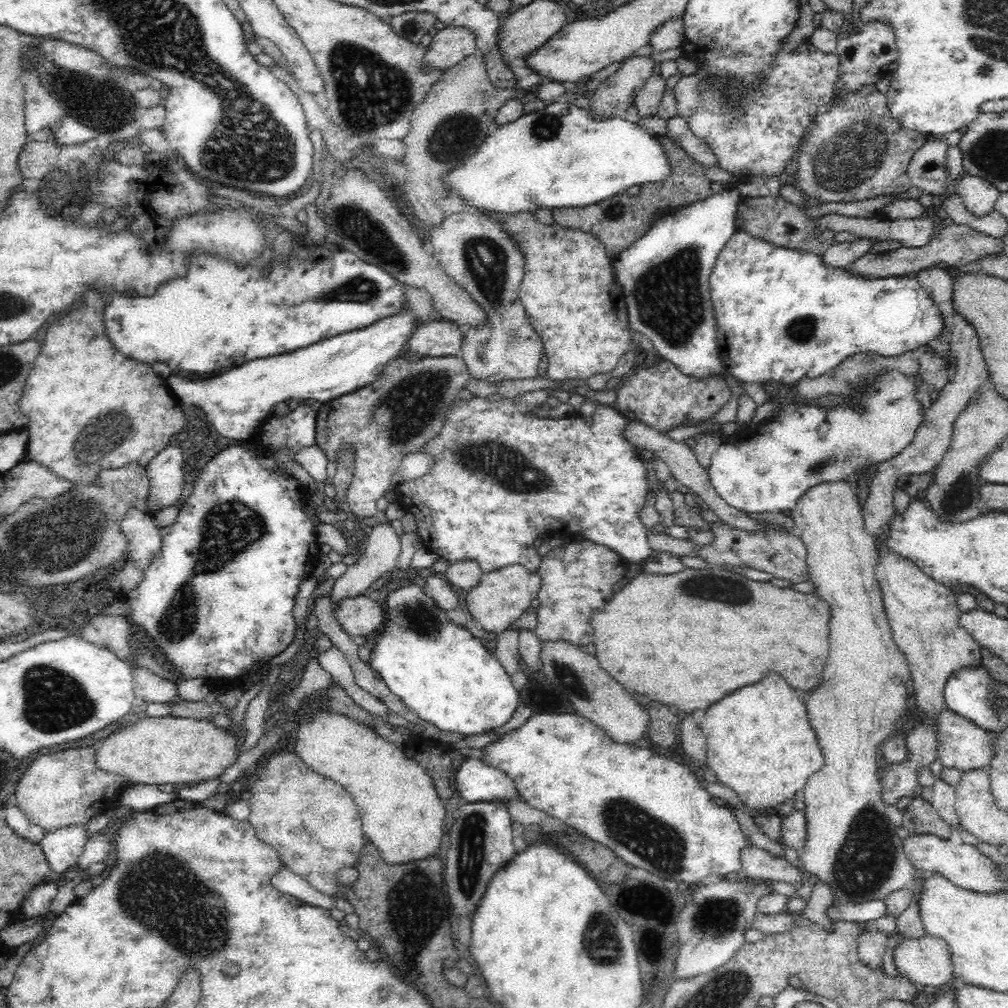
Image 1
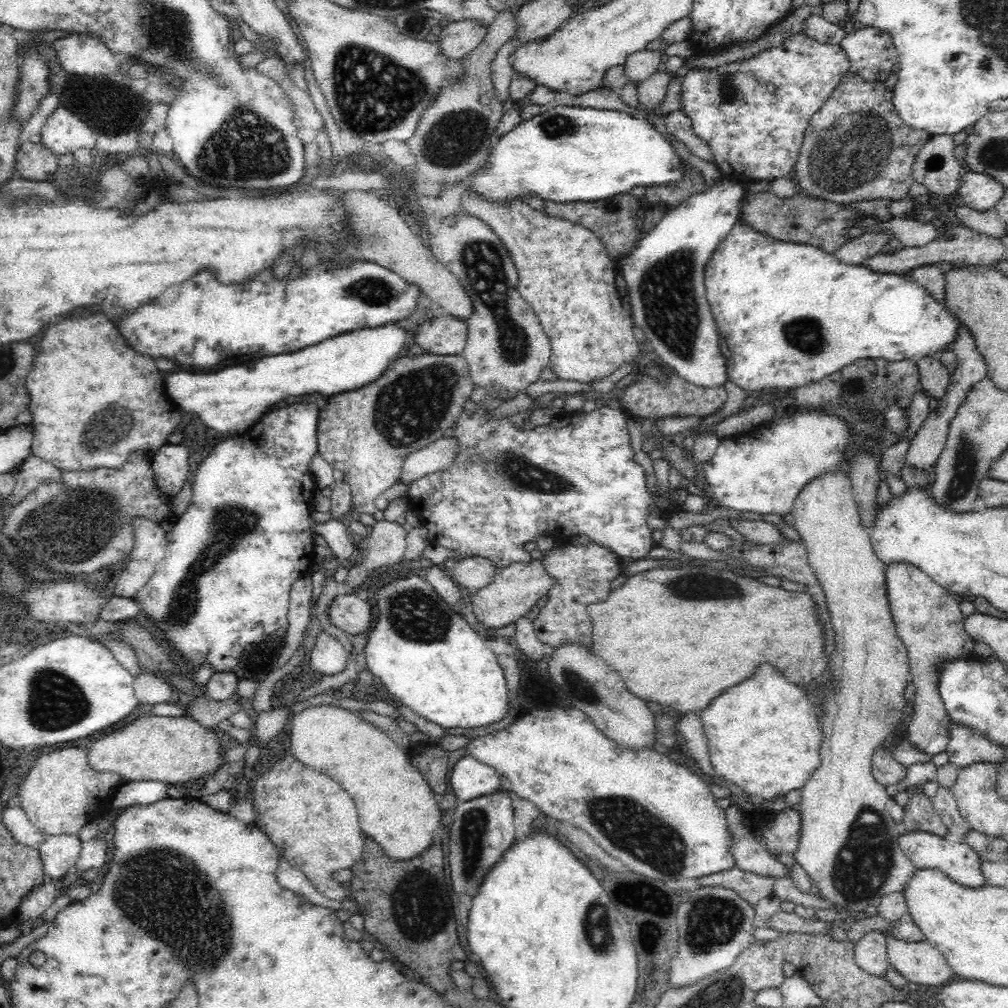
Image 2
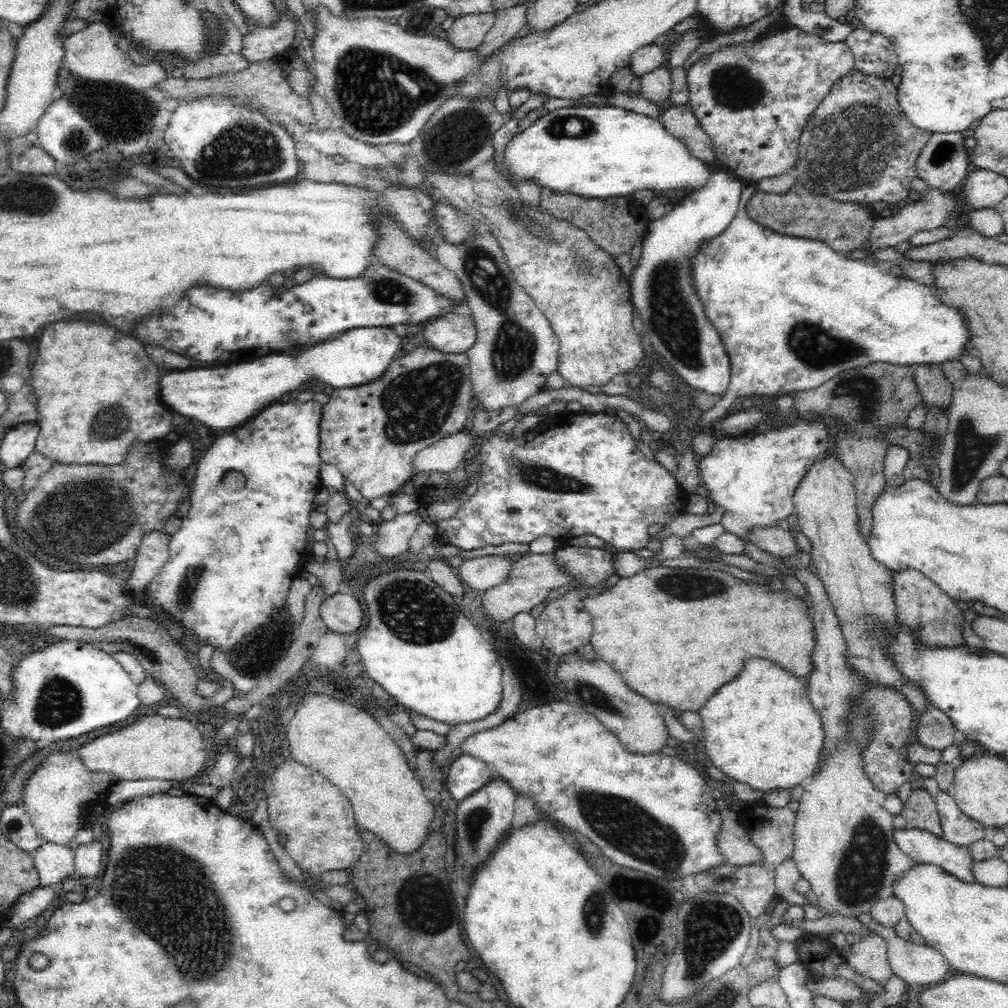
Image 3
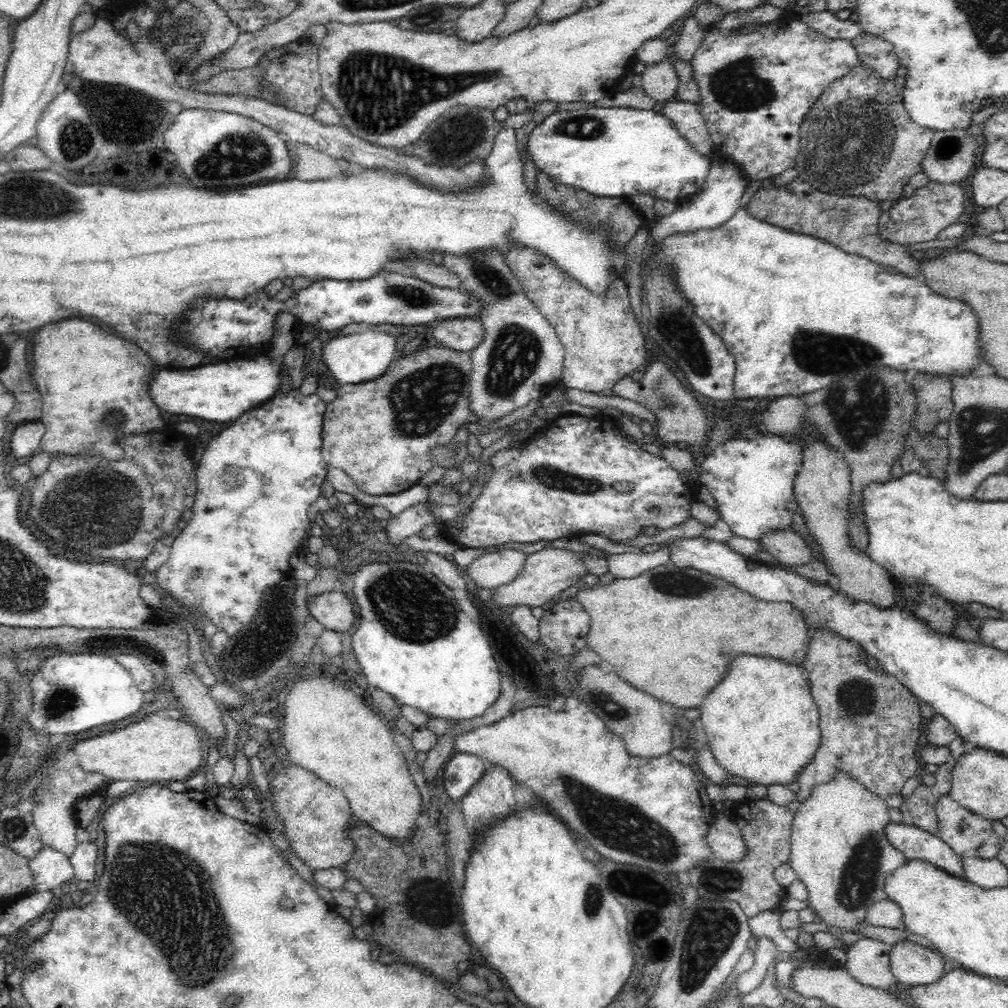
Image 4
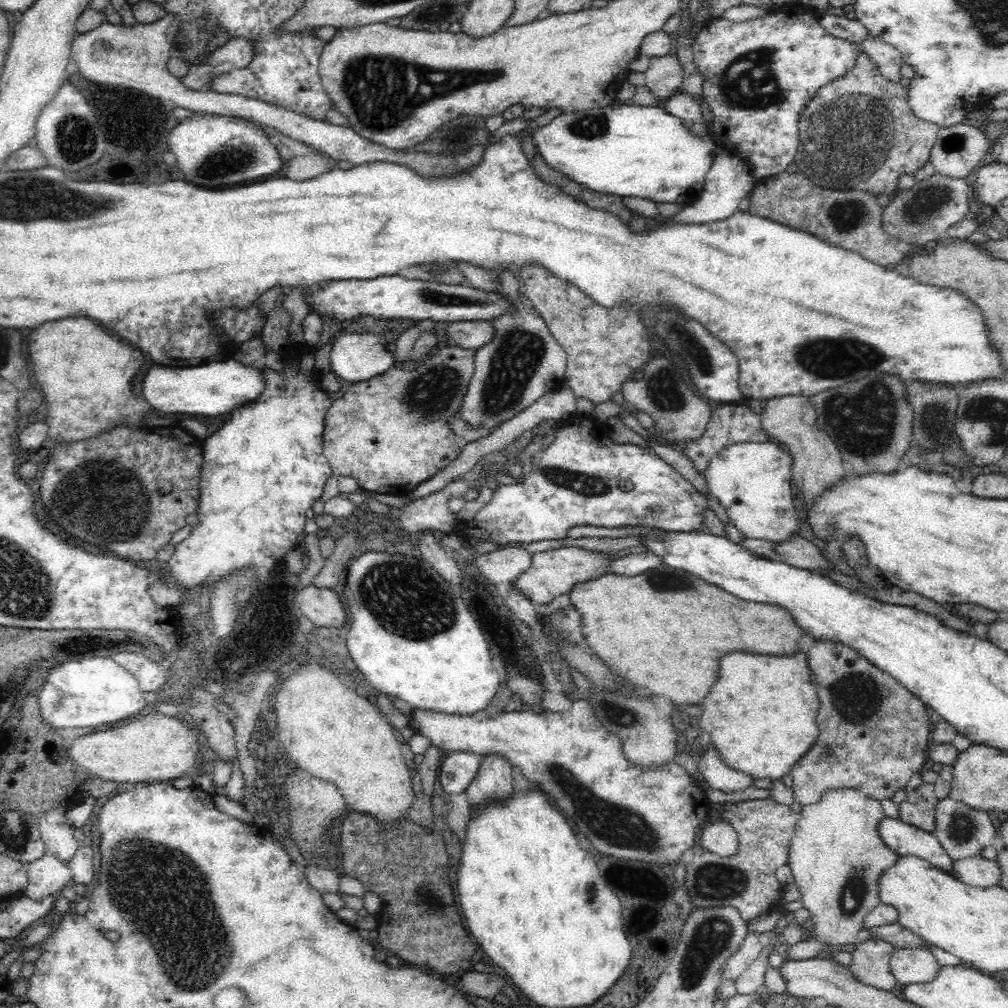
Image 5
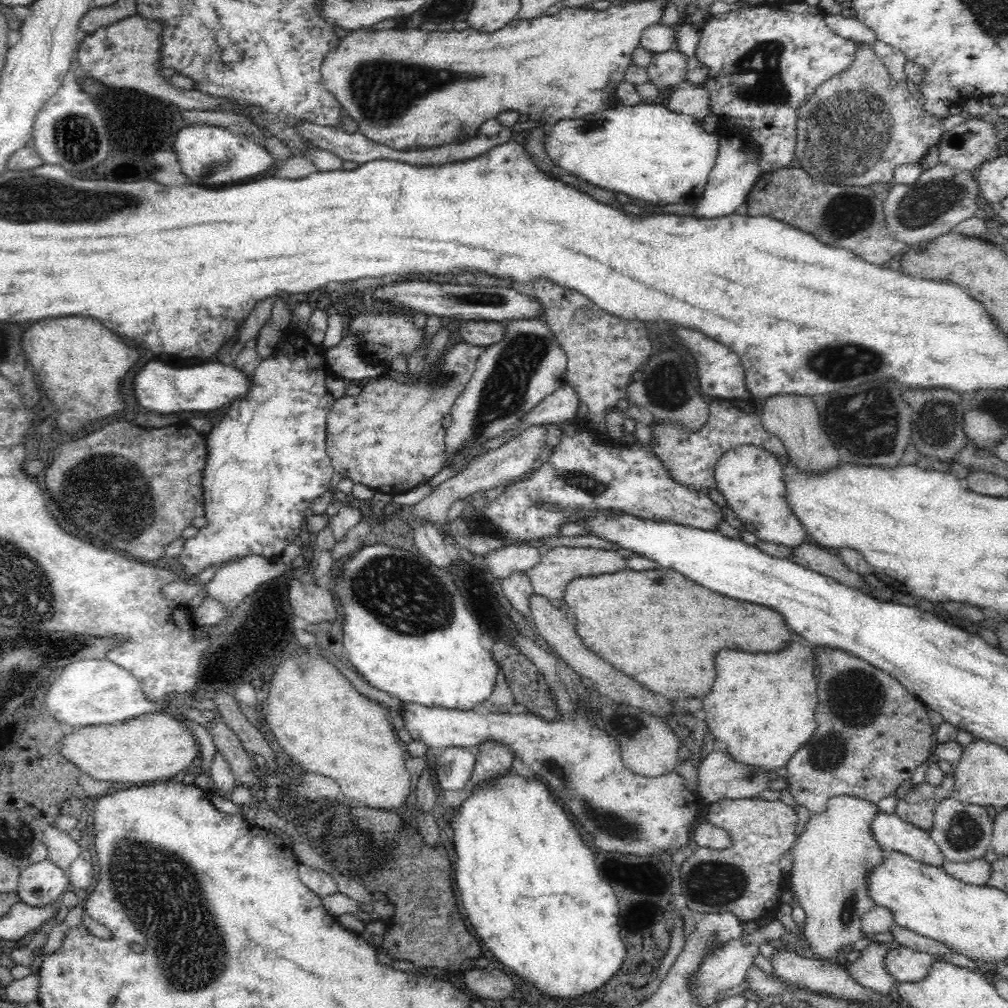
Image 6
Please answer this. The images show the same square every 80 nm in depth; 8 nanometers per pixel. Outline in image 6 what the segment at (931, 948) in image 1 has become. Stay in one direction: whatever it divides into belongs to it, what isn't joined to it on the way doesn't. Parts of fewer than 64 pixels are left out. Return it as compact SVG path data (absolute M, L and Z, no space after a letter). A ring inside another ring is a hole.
M902 945L890 947L884 952L884 969L894 982L918 982L928 976L928 968L935 961L935 956Z

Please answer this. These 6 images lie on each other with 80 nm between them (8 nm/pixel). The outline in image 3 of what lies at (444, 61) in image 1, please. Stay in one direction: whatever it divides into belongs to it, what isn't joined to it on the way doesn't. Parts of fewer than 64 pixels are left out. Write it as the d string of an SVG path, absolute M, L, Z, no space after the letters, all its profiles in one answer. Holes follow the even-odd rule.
M493 8L490 13L462 14L453 20L448 30L450 44L458 50L470 50L482 44L486 34L494 28L497 10Z

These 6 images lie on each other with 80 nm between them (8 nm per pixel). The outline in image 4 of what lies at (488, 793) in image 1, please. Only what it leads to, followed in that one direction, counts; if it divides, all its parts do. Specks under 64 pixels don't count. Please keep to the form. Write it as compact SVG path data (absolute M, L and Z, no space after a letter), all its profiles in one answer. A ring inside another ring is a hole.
M456 752L441 770L446 794L451 800L462 798L476 784L486 765L478 756Z

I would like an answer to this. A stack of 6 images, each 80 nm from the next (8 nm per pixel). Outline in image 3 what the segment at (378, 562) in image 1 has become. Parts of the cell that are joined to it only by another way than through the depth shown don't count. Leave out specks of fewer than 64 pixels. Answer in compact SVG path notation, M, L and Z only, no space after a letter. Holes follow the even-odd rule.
M418 510L405 514L398 513L389 521L375 525L377 534L374 539L374 550L384 558L407 556L409 539L423 521Z

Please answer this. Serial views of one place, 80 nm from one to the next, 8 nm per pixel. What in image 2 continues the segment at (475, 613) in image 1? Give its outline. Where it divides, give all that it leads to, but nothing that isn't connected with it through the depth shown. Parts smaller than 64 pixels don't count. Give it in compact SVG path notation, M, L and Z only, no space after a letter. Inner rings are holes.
M542 558L512 563L503 567L488 586L480 589L478 596L474 596L472 608L479 622L486 628L502 628L514 623L520 616L528 614L532 606L552 588L554 583L555 580L545 572Z

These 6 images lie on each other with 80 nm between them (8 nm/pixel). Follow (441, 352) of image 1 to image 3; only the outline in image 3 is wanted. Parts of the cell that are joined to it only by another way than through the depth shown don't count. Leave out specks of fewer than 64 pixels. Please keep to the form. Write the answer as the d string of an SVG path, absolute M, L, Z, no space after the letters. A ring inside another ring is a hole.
M454 312L434 318L426 324L423 335L432 349L444 353L462 354L477 341L473 318L464 312Z

